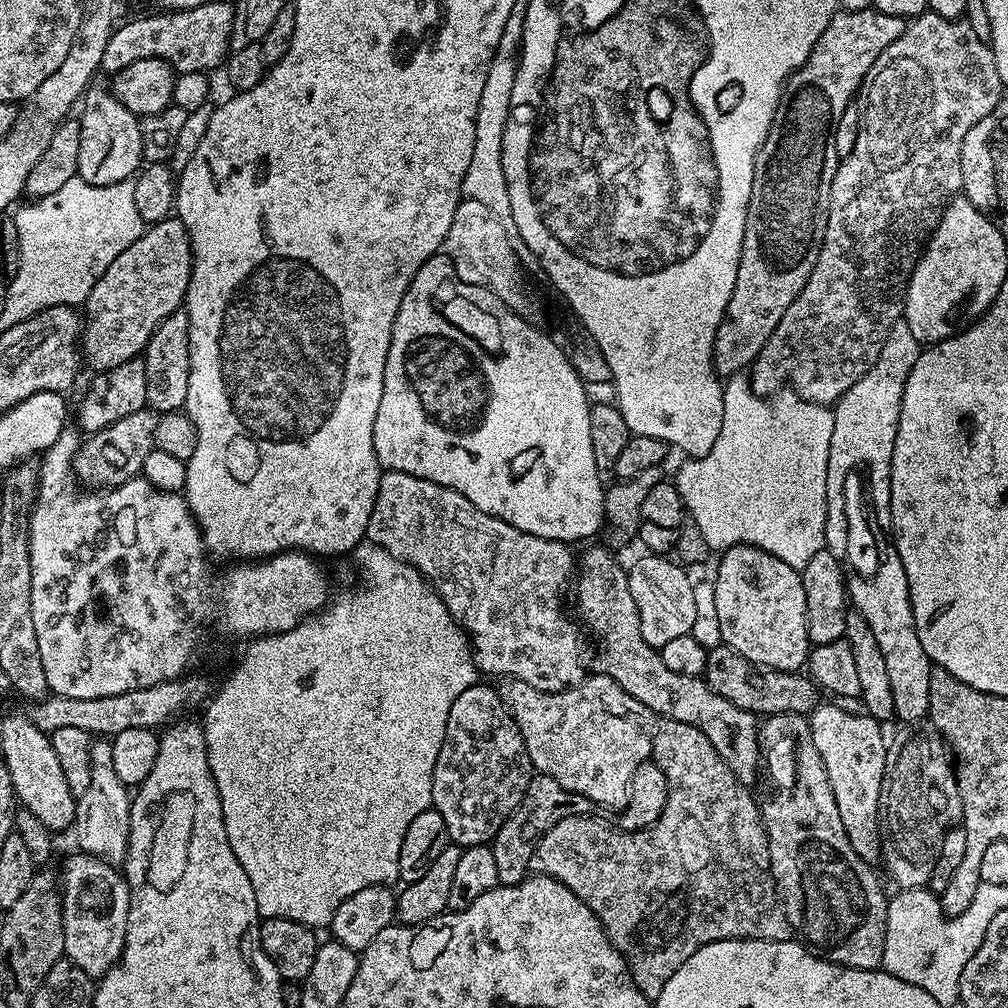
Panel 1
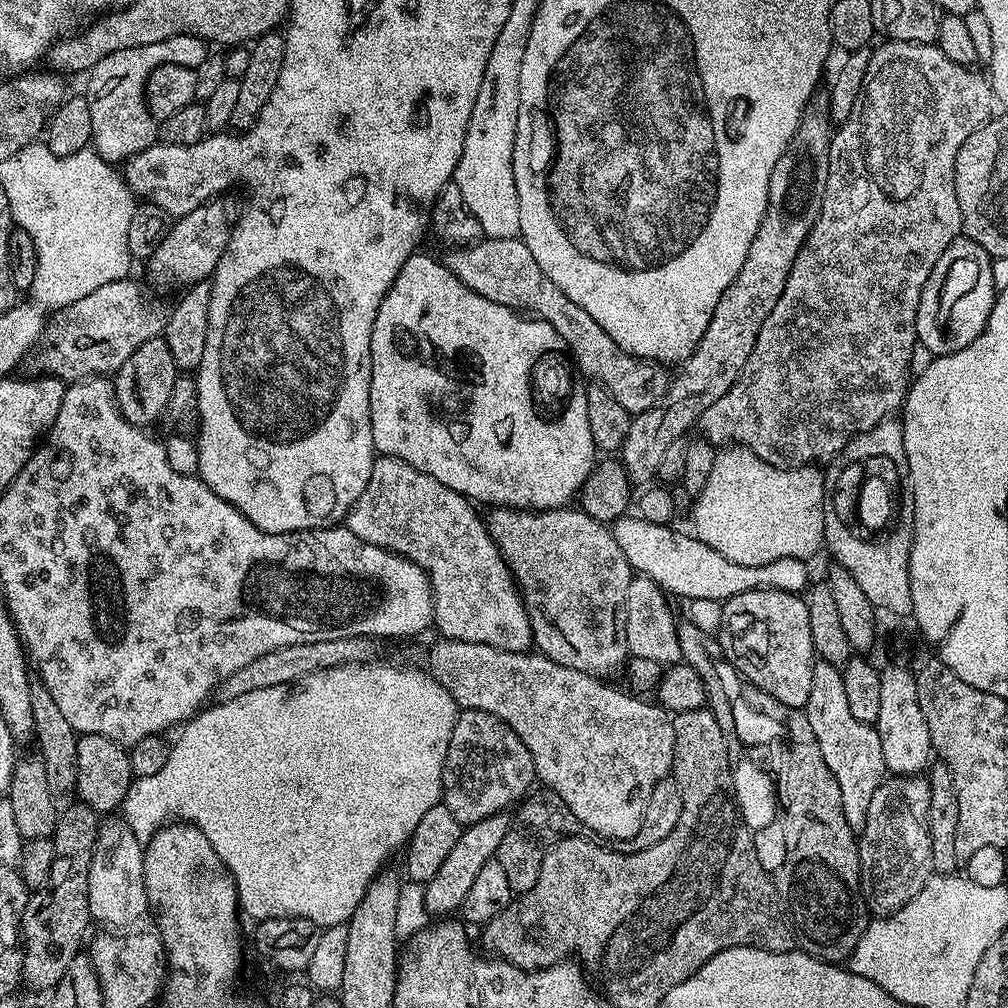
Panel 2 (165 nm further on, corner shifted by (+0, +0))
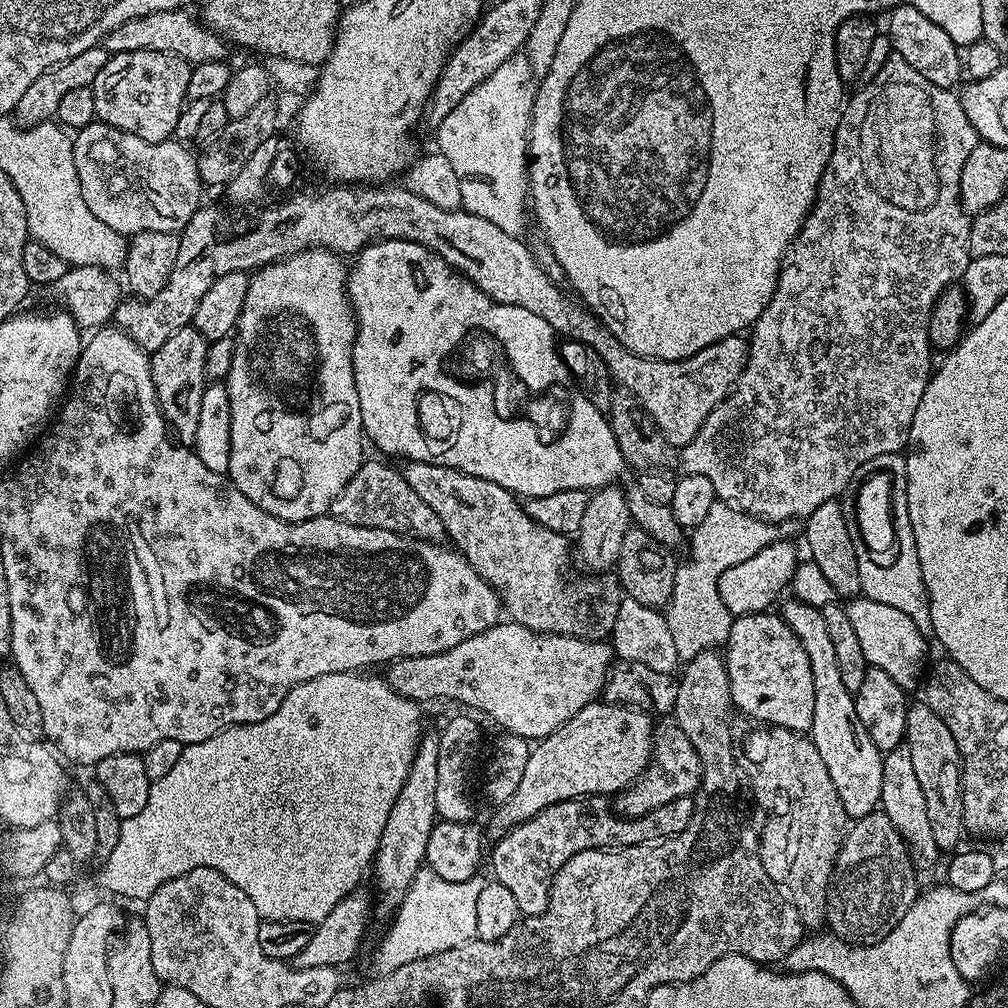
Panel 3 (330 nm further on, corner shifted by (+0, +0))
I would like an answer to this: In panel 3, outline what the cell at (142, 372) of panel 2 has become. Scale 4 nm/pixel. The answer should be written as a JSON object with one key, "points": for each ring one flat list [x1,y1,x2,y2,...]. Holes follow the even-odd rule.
{"points":[[189,326,166,338,166,342,162,342,162,346,158,346,158,350,150,356,150,374,154,378,160,413,167,420,175,439,184,446,196,443,198,414,202,411,202,394,206,387,204,375,210,366,209,343,197,328]]}

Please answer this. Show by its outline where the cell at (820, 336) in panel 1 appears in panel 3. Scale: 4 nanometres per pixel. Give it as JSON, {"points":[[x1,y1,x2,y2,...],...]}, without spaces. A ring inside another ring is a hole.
{"points":[[895,54,874,74,874,78,863,85,861,92,851,93,844,105,842,122,834,138,834,150,830,162,825,166,820,184,816,188,816,201,802,222,798,234,780,261,780,273,776,279,776,289,762,314,750,329,752,344,746,348,744,369,736,377,734,387,723,397,721,404,712,404,710,414,686,447,679,449,679,471,686,476,710,478,716,491,717,501,753,516,767,520,769,524,783,525,783,520,795,516,807,518,822,502,830,502,843,497,844,489,857,479,856,471,868,465,870,458,878,458,891,452,903,453,908,443,910,426,914,422,914,410,922,402,922,394,928,385,928,377,934,371,931,356,934,349,928,343,928,319,932,308,944,289,955,285,963,277,969,262,968,239,970,238,969,217,960,205,960,179,962,166,970,158,970,150,978,142,966,110,962,110,959,95,955,91,934,86,926,82,910,62]]}

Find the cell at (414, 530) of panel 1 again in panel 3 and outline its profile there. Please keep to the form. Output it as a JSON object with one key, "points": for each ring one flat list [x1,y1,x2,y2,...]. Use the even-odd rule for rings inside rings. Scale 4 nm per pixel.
{"points":[[365,459,354,478,346,482,342,494,338,494,330,509,331,515,342,522,350,522,350,526,390,530,400,536,410,536,429,542,443,541,444,527,438,514,434,514,434,510,430,510,430,506,426,506,426,502,422,502,418,494,414,494,399,467,391,468,390,465,383,464,388,462,380,460]]}

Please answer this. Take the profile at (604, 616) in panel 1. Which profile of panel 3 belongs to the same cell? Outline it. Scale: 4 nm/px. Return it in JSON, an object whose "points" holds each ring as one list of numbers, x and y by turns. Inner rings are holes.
{"points":[[408,460,405,465,402,471,414,494,418,494,418,498,422,498,422,502,426,502,434,514,438,514,445,537,449,541,452,539,451,547,464,556,470,567,496,591,503,611,513,621,538,633,579,636,595,641,611,637,614,618,618,618,618,606,622,599,620,582,615,575,571,576,568,563,573,563,574,548,569,537,546,530,546,526,538,526,538,522,526,514,516,493,498,486,498,482,486,482,486,478,474,478,465,472,421,460]]}

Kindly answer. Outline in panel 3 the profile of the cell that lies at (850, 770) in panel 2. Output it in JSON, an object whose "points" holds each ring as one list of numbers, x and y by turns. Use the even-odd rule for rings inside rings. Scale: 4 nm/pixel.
{"points":[[788,598,782,615,786,626,794,630,798,642,802,642,810,658,810,670,814,674,814,722,810,735,814,746,818,746,818,754,822,754,822,762,826,762,826,770,830,770,834,790,838,790,839,807,844,808,850,818,859,818,877,811,882,794,884,757,878,746,870,742,866,726,858,722,856,698,842,683,838,657,834,654,830,633,826,631,826,621,819,608,795,598]]}

